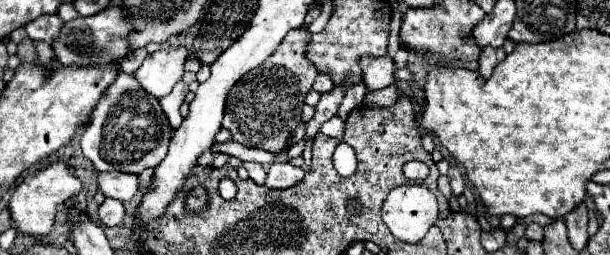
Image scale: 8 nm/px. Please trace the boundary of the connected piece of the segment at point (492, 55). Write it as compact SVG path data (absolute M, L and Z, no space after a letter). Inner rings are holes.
M491 47L483 49L481 55L479 55L479 73L481 73L481 77L489 79L493 69L495 69L495 65L501 63L503 59L505 59L505 51L503 49L491 49Z

